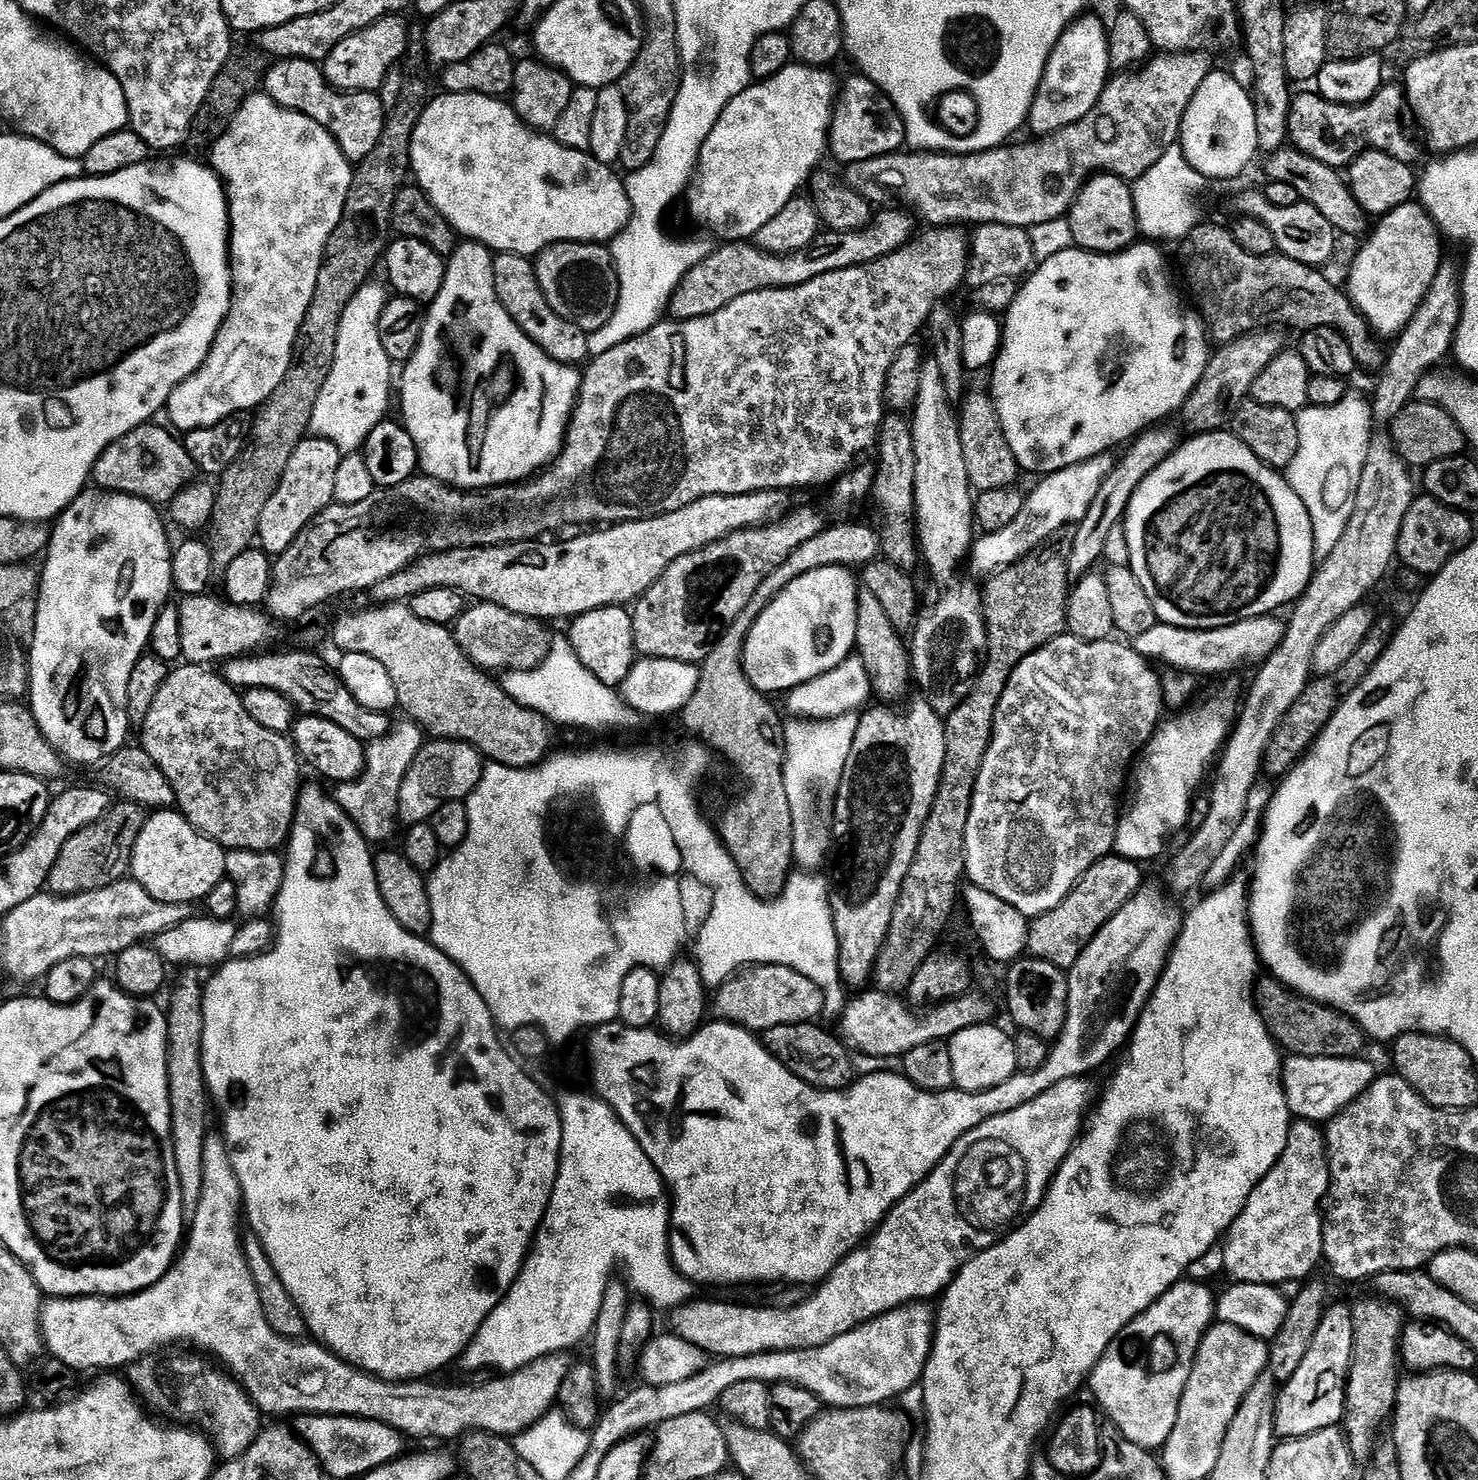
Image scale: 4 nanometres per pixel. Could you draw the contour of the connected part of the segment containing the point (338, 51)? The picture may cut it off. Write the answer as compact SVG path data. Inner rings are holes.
M400 14L384 16L368 28L346 37L324 61L322 67L329 84L342 92L375 92L388 80L392 67L408 52L408 24Z

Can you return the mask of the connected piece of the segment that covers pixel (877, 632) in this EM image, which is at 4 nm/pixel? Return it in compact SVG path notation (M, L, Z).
M864 590L859 593L860 601L858 602L858 630L856 631L856 646L855 651L860 657L862 666L866 668L866 674L872 683L872 696L875 697L881 705L896 706L900 699L908 692L908 687L911 689L914 684L912 674L912 661L910 659L909 649L900 641L901 633L895 626L892 625L892 620L886 618L886 610L882 610L882 605L879 604L878 598L874 598L874 594L870 594Z

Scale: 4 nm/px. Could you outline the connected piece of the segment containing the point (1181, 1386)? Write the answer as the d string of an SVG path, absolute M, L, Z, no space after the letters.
M1185 1278L1175 1284L1166 1294L1156 1299L1140 1316L1133 1318L1126 1327L1110 1342L1095 1368L1090 1373L1092 1392L1104 1412L1113 1420L1115 1431L1139 1448L1149 1450L1163 1449L1165 1442L1178 1422L1178 1406L1190 1378L1192 1363L1200 1349L1200 1343L1208 1329L1214 1323L1216 1300L1214 1292L1204 1284L1195 1284L1191 1278Z

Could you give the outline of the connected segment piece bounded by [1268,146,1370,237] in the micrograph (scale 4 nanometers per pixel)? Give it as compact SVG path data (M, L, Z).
M1282 146L1278 151L1271 153L1268 160L1269 178L1276 184L1285 184L1286 187L1293 188L1301 201L1314 206L1314 209L1326 218L1329 229L1336 231L1337 228L1348 236L1361 235L1360 237L1369 231L1368 213L1362 210L1362 206L1358 206L1358 198L1354 198L1354 194L1348 189L1347 179L1337 169L1326 166L1291 146Z

